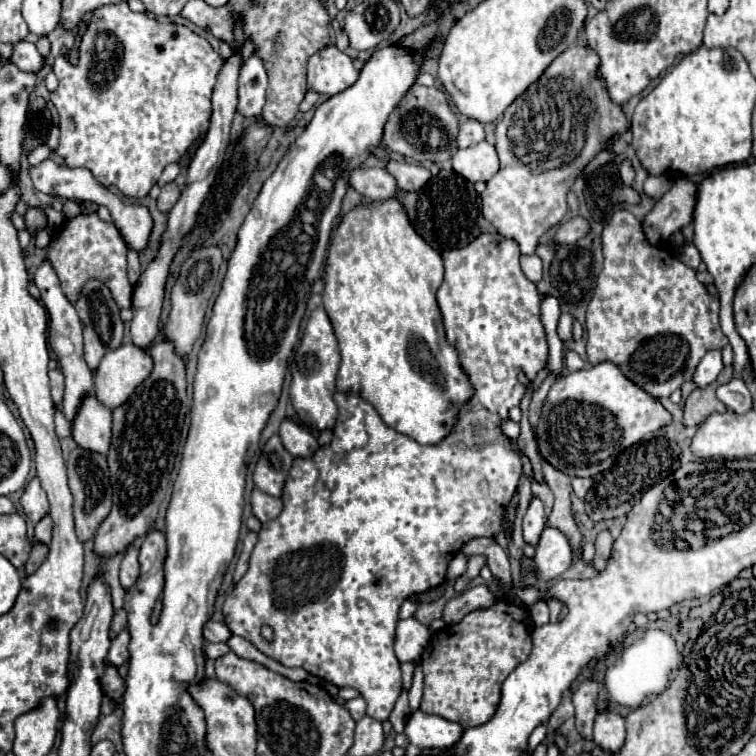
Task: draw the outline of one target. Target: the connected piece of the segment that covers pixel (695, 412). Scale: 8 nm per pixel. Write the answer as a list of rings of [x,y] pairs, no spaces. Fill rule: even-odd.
[[[727,365],[719,377],[707,385],[707,389],[695,389],[687,401],[685,401],[685,407],[683,407],[683,425],[691,425],[691,427],[697,427],[701,425],[711,413],[725,413],[727,407],[715,397],[715,389],[723,383],[723,381],[729,381],[733,377],[733,369]]]

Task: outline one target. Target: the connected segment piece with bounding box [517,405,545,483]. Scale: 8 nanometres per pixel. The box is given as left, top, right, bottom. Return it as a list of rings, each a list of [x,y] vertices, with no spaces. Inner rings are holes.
[[[519,405],[521,407],[521,435],[517,439],[517,449],[521,455],[525,455],[529,461],[531,461],[531,467],[533,467],[533,479],[539,481],[539,483],[545,483],[545,477],[543,477],[543,471],[541,471],[541,457],[535,449],[535,437],[533,437],[533,429],[529,425],[529,419],[527,419],[527,407],[529,405]]]

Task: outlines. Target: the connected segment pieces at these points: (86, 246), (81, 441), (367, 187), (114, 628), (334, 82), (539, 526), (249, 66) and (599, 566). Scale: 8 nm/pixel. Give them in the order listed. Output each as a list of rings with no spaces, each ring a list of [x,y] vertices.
[[[97,213],[77,215],[73,219],[67,219],[63,223],[63,227],[55,233],[51,243],[47,245],[45,259],[53,265],[57,277],[61,279],[63,293],[73,305],[81,297],[83,285],[89,279],[97,279],[109,287],[119,309],[131,307],[133,287],[127,281],[127,249],[125,249],[125,243],[121,239],[119,231],[115,229],[115,225],[101,221],[97,217]]]
[[[95,395],[85,397],[71,431],[79,447],[107,455],[111,445],[111,411],[103,409]]]
[[[357,167],[349,175],[349,185],[367,201],[383,201],[397,193],[395,179],[385,169]]]
[[[121,609],[121,611],[115,613],[113,623],[111,623],[111,639],[115,639],[125,627],[127,627],[127,613]]]
[[[335,45],[315,53],[307,67],[307,89],[317,93],[337,95],[357,81],[353,61],[341,53]]]
[[[533,499],[529,509],[527,509],[527,513],[525,513],[525,519],[523,519],[523,537],[525,537],[525,543],[537,547],[543,529],[545,529],[543,503],[539,499]]]
[[[251,55],[239,73],[239,105],[237,113],[243,117],[257,117],[265,105],[267,91],[267,73],[259,57]]]
[[[601,531],[595,539],[595,569],[597,571],[603,571],[605,565],[607,565],[607,559],[611,555],[611,545],[613,545],[613,537],[609,531]]]

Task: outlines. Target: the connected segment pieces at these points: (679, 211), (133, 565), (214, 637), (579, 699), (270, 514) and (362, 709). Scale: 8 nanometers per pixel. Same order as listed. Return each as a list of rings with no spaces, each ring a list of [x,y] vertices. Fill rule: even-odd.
[[[679,179],[653,209],[643,217],[641,229],[649,245],[667,243],[681,227],[691,223],[691,205],[695,205],[695,183]]]
[[[129,545],[127,551],[125,551],[125,557],[123,557],[123,561],[121,561],[121,573],[119,573],[119,577],[121,577],[121,585],[123,585],[125,589],[129,589],[129,587],[135,583],[135,579],[139,577],[137,553],[139,553],[139,551],[137,551],[133,545]]]
[[[209,621],[205,625],[205,631],[203,633],[205,633],[205,639],[207,641],[213,641],[213,643],[219,643],[219,641],[225,643],[233,635],[225,623],[217,623],[217,621]]]
[[[585,681],[573,693],[575,725],[577,725],[577,731],[581,733],[583,739],[591,739],[591,733],[593,733],[593,721],[597,717],[597,707],[595,707],[597,689],[599,689],[599,683]]]
[[[259,489],[253,491],[251,495],[251,505],[253,505],[253,515],[261,521],[261,523],[267,523],[271,519],[275,519],[281,509],[283,509],[283,501],[277,499],[277,497],[271,497]]]
[[[357,697],[357,699],[351,699],[345,703],[345,709],[351,713],[351,717],[355,721],[359,721],[366,715],[367,704],[366,701],[363,701],[363,697]]]

